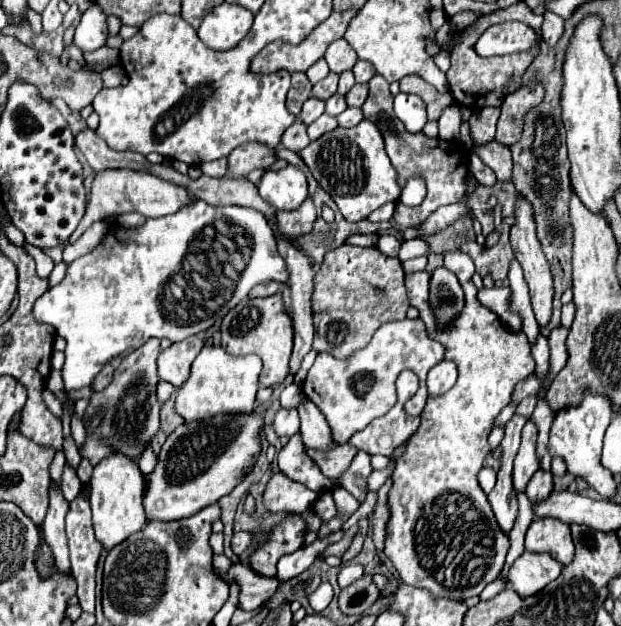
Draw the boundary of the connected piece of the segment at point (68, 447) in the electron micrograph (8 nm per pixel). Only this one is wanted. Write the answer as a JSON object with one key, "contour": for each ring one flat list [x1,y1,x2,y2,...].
{"contour":[[71,436,64,438,63,450,65,452,67,463,73,468,78,469,78,465,81,461,81,455,79,454,78,448]]}

